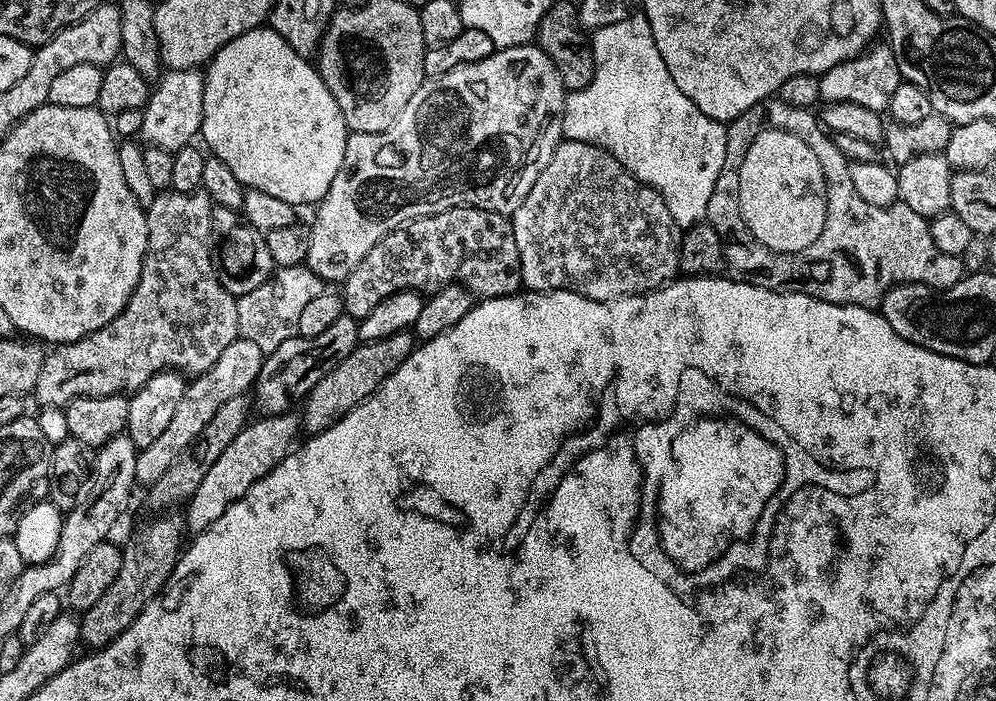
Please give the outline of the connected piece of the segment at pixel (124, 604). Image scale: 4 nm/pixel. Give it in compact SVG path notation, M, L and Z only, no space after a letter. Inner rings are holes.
M164 510L153 516L156 517L146 521L141 532L123 541L122 570L118 570L118 578L114 578L106 594L79 617L80 639L85 645L89 644L89 649L99 650L117 640L134 618L138 618L140 611L162 591L168 575L176 568L182 551L180 539L186 535L185 517L176 510Z

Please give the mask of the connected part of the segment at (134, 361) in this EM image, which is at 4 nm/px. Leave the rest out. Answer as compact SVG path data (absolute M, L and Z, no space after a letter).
M203 190L157 191L146 206L148 213L148 249L142 270L126 306L106 325L87 332L72 344L57 344L45 355L42 374L34 397L48 408L63 409L75 396L116 396L137 392L154 374L175 370L181 374L199 374L218 362L222 350L240 335L237 297L231 296L218 282L212 265L212 199Z

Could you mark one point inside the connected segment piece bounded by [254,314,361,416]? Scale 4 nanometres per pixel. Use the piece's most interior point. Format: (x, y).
(288, 374)

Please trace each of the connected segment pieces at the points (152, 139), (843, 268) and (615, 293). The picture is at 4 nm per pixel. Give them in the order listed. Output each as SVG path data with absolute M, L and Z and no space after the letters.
M194 68L165 71L160 79L155 81L148 102L143 107L144 117L139 139L145 145L155 146L173 154L191 145L200 136L203 93L203 71Z
M824 160L824 172L828 172L828 192L832 192L832 216L828 216L828 232L824 232L824 240L812 248L812 252L804 252L804 256L766 256L772 260L734 260L726 262L727 267L739 279L746 278L746 274L768 274L762 270L770 268L774 280L766 282L756 280L754 286L769 288L772 292L801 292L803 296L813 296L815 300L825 300L831 304L850 304L858 308L875 309L884 295L898 284L924 284L928 288L949 288L964 279L966 269L963 259L954 254L942 254L938 246L934 246L934 238L930 238L928 220L914 214L910 206L902 203L891 204L889 208L870 206L870 202L862 202L858 194L852 189L850 182L849 164L828 164Z
M561 139L560 144L554 150L550 162L538 174L534 186L530 186L530 194L518 206L516 212L511 213L512 229L514 230L514 242L518 242L518 254L520 255L520 278L525 289L533 292L577 292L579 296L585 296L591 300L616 300L619 296L634 296L651 292L653 288L659 288L671 281L677 275L680 267L680 238L681 233L676 227L674 218L670 218L670 210L666 202L658 192L650 186L646 186L618 158L610 155L606 149L599 148L586 142Z

